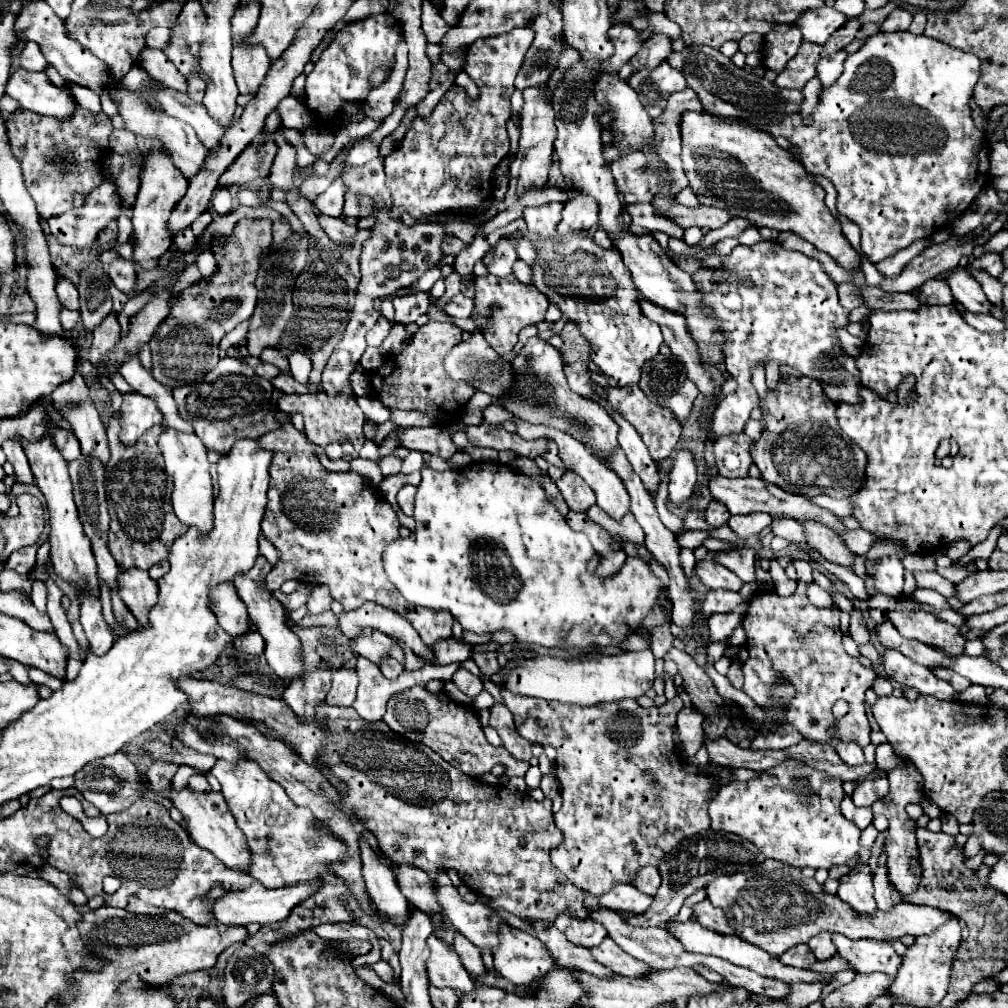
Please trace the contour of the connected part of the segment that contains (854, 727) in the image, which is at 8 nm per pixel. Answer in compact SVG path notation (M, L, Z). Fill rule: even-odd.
M794 561L794 567L798 571L798 589L792 597L778 597L774 593L762 593L762 595L754 595L750 605L748 605L748 613L744 617L742 627L746 629L746 637L748 637L748 653L750 659L744 663L742 671L744 671L744 693L754 699L756 705L760 705L764 711L772 709L772 687L776 685L776 675L784 673L786 681L790 685L794 685L796 689L796 697L792 699L788 711L784 713L786 723L790 723L792 727L796 727L802 737L812 739L812 741L820 741L820 743L834 743L836 739L840 741L856 741L858 745L866 747L870 743L870 721L866 717L866 709L864 709L864 693L872 687L874 679L878 677L874 669L866 669L862 667L862 663L856 657L850 657L844 647L842 647L842 631L840 631L840 609L818 609L814 607L808 597L806 597L806 583L812 581L812 567L808 561ZM844 699L849 703L849 711L843 717L836 719L832 715L832 705ZM830 729L836 729L834 735L830 733Z

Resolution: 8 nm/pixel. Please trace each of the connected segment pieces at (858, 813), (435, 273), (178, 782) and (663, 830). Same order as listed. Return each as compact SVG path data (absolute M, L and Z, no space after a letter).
M844 797L844 801L842 801L842 815L844 815L848 821L852 821L858 829L866 829L866 827L872 823L872 819L874 819L870 807L868 807L868 809L856 807L850 797Z
M438 267L432 268L426 271L417 281L406 287L403 290L399 290L393 294L393 296L405 296L416 293L418 291L429 292L434 283L442 277L441 270Z
M180 765L180 769L178 769L178 771L176 771L176 775L174 775L174 787L176 787L176 789L186 787L186 785L188 785L190 775L194 775L194 773L200 773L200 771L196 771L196 769L188 767L188 765Z
M502 689L502 697L506 701L506 707L512 711L514 715L514 725L516 731L530 743L540 743L540 745L554 745L558 751L556 757L556 777L560 781L560 791L562 791L562 809L554 815L558 829L564 833L564 841L554 847L550 851L550 859L554 863L556 869L560 869L576 887L600 897L604 891L610 891L610 887L618 885L618 883L632 883L632 877L636 877L636 871L644 865L658 865L666 853L669 853L674 845L679 844L684 839L689 839L694 835L704 833L710 829L711 820L708 815L708 793L712 789L712 775L690 775L684 773L682 769L682 755L676 749L674 741L672 741L672 727L676 723L676 713L682 709L682 699L680 695L676 695L672 701L666 701L662 707L640 707L636 701L614 701L612 705L592 705L592 707L580 707L580 705L568 705L568 703L556 703L556 701L542 701L536 697L524 697L524 695L516 695L510 693L506 689Z

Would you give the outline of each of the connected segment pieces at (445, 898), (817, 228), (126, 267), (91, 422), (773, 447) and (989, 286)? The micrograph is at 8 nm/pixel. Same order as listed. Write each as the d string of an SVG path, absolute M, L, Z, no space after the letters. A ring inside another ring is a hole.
M440 869L440 875L436 881L432 881L432 885L436 891L436 901L446 919L478 949L496 949L496 929L504 925L504 921L494 915L488 905L466 903L450 883L450 877L444 869Z
M684 113L682 115L682 163L684 173L690 181L692 191L696 193L700 205L708 207L724 207L730 211L732 217L748 219L756 227L768 227L776 231L792 231L800 235L802 239L816 245L820 251L828 253L838 265L844 269L856 269L860 267L860 253L848 243L848 239L842 233L840 221L830 213L830 209L824 203L824 189L814 181L812 175L806 173L806 169L792 157L788 149L778 147L776 139L768 135L766 131L754 129L748 123L736 123L736 119L724 119L724 117L712 117L708 113Z
M116 259L108 265L108 277L114 283L116 289L120 289L122 293L130 293L136 281L136 271L134 271L134 263L126 261L126 259Z
M76 373L68 383L60 385L52 393L52 401L72 423L74 435L80 441L82 455L96 457L102 465L106 465L110 457L106 427L90 399L90 389L86 387L84 377Z
M788 375L786 379L778 379L776 391L768 391L764 401L760 403L762 411L762 437L752 441L752 459L758 465L764 479L774 485L780 485L788 493L814 497L826 493L834 499L848 499L864 485L864 469L866 469L866 453L854 445L838 427L836 421L836 403L828 399L822 389L822 383L810 377L794 377Z
M970 271L970 275L972 275L980 285L982 285L982 289L984 289L984 293L986 293L988 301L990 301L990 303L994 303L994 305L1000 305L1004 285L1002 285L996 277L992 277L992 275L984 273L984 271Z

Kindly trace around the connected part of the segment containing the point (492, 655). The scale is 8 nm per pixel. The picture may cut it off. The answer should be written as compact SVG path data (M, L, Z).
M488 651L488 653L474 653L472 659L476 661L476 665L480 667L480 671L488 677L492 677L494 673L500 671L500 665L496 661L496 651Z

